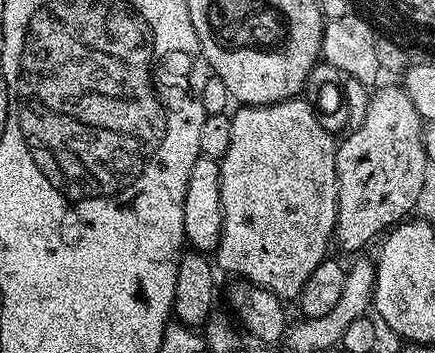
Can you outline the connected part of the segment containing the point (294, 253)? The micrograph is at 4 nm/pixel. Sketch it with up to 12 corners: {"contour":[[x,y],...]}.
{"contour":[[230,113],[213,260],[284,302],[328,259],[337,140]]}

